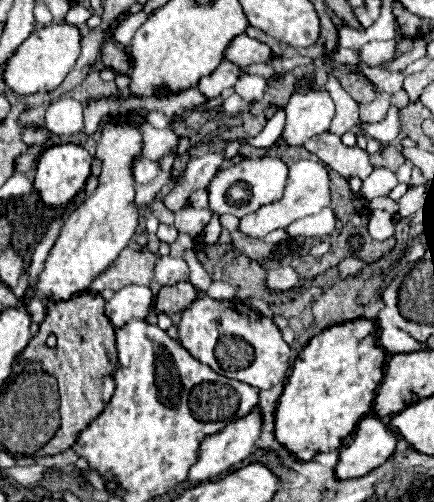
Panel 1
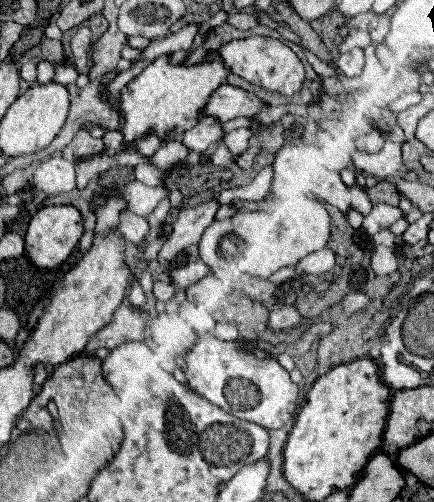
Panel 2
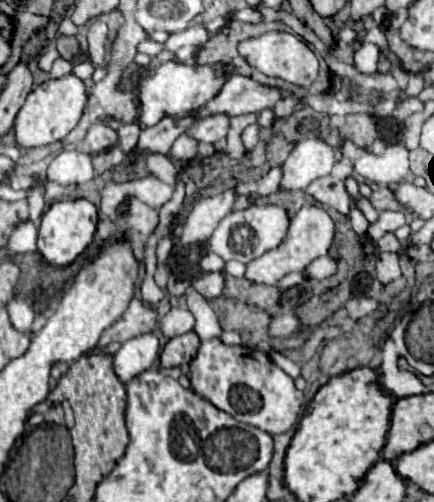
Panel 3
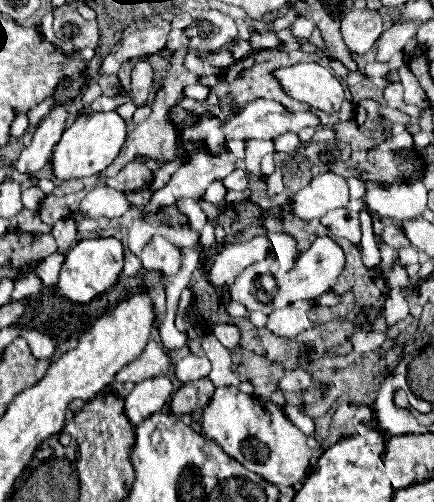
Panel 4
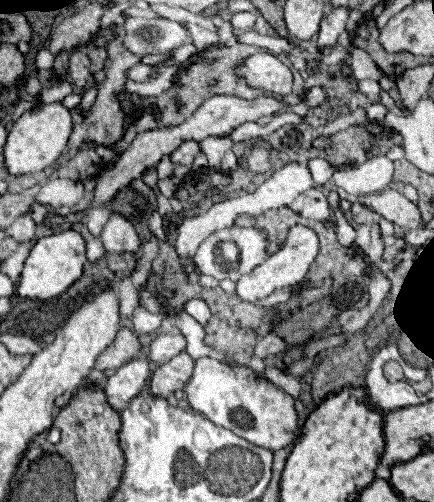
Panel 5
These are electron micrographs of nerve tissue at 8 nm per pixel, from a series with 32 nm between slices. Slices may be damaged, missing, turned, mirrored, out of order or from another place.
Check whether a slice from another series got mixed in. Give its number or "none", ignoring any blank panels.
none

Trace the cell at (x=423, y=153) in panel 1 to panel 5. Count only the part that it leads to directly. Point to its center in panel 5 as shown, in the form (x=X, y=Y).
(x=396, y=208)

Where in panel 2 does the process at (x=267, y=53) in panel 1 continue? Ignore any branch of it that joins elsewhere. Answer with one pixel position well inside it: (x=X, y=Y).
(x=227, y=102)

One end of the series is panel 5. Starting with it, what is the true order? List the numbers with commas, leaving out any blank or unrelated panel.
5, 4, 3, 2, 1

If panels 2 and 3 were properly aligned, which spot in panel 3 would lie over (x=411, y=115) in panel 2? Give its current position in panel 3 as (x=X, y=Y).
(x=416, y=121)

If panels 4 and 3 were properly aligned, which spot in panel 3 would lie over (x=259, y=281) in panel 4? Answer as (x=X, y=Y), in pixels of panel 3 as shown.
(x=234, y=231)

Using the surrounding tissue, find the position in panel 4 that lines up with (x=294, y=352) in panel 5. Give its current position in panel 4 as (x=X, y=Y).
(x=315, y=392)

